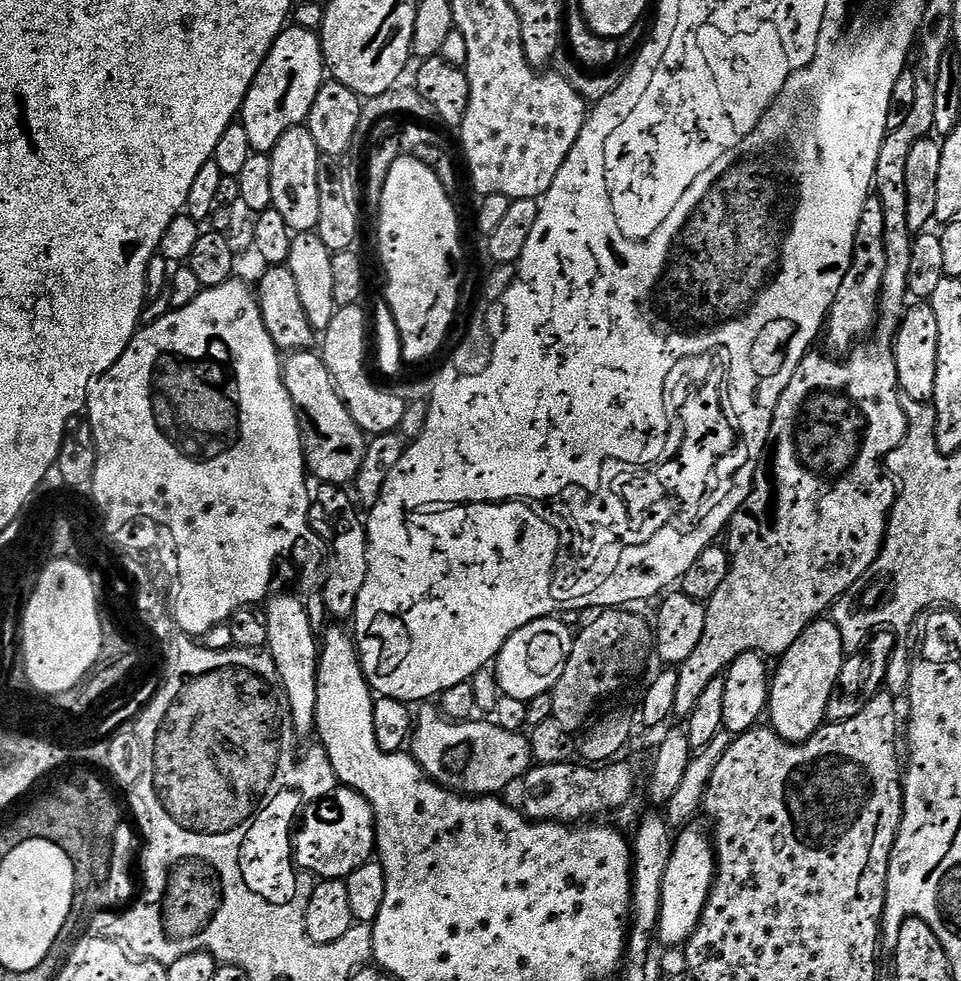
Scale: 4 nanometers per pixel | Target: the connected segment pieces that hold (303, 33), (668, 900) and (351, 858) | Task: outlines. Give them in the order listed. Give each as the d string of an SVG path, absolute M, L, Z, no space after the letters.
M295 26L285 27L284 32L274 42L270 54L266 54L266 62L262 62L262 70L258 70L258 78L254 78L244 99L244 107L240 109L239 119L250 138L253 153L271 153L272 147L278 142L278 138L282 138L282 134L286 134L286 130L301 127L307 121L310 106L314 106L314 98L318 98L318 90L325 79L326 65L319 35Z
M696 826L683 829L675 841L670 866L666 869L662 884L662 936L664 932L665 945L683 946L694 934L712 892L712 884L716 881L716 850L709 833L707 836L699 832Z
M343 786L335 788L329 796L320 796L317 801L303 809L302 819L295 829L294 859L305 873L313 872L316 878L344 880L358 870L358 866L373 859L376 819L366 798Z

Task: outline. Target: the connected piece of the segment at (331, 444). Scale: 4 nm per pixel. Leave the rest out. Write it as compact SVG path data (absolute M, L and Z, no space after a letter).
M312 350L293 352L283 361L282 371L284 385L300 420L307 471L317 475L322 484L351 485L358 470L362 470L362 458L366 458L369 437L360 429L358 422L350 418L350 410L346 410L330 370L326 370L323 355Z

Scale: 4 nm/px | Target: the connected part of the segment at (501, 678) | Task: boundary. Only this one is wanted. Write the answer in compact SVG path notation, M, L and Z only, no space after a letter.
M558 618L535 620L522 626L522 630L510 634L494 661L501 693L527 702L538 698L538 694L551 692L566 670L573 639L573 629L567 628Z

